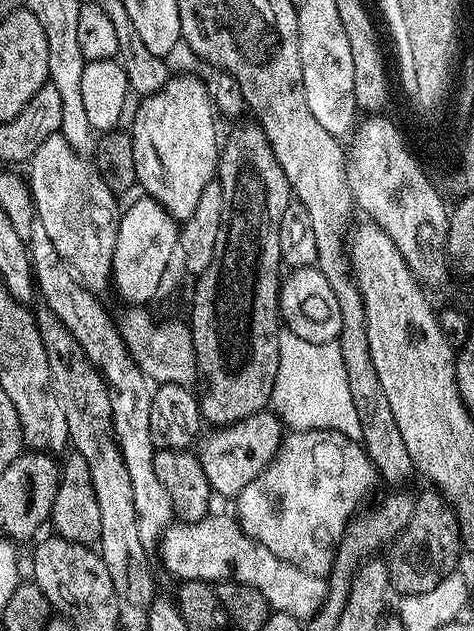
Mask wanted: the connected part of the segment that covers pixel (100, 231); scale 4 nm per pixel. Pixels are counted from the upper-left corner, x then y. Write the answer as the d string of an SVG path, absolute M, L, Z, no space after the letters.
M59 133L46 137L46 141L42 141L38 149L34 149L32 158L27 160L27 167L26 182L28 190L32 192L32 205L38 226L44 230L46 237L50 237L54 249L58 249L58 253L76 272L85 288L93 293L100 293L104 286L109 286L112 277L114 247L118 241L121 213L121 208L116 207L117 192L111 191L106 181L102 181L93 160L73 149L70 141L66 141L66 137Z

